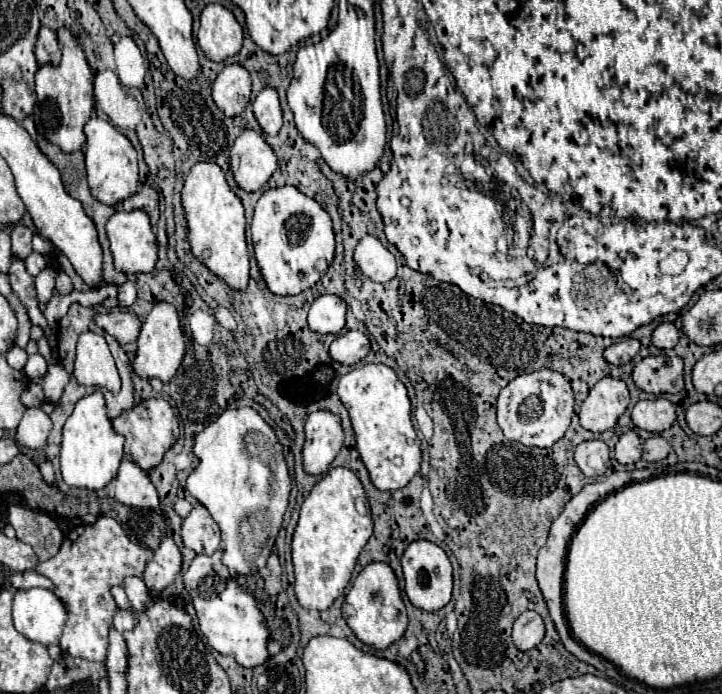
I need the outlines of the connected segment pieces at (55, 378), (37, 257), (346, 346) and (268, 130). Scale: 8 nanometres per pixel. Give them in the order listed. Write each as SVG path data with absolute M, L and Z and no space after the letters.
M54 363L48 367L48 375L44 379L40 379L38 385L42 385L48 403L58 403L68 381L70 381L70 373L64 371L64 367L60 367L60 363Z
M32 251L32 253L24 259L24 265L26 265L26 271L28 271L32 277L36 277L36 275L46 267L46 257L40 255L40 253L36 253L36 251Z
M346 331L330 345L330 355L342 365L354 365L370 353L370 341L362 331Z
M264 87L254 99L254 115L266 135L276 135L282 127L282 109L278 93L272 87Z

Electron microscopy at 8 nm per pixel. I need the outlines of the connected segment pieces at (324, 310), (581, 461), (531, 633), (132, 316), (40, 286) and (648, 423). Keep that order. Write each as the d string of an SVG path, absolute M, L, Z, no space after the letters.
M320 295L308 313L308 325L316 333L340 333L346 325L346 303L338 295Z
M602 439L584 441L576 447L574 461L584 475L598 477L598 475L604 475L610 465L610 449Z
M524 611L514 623L512 639L514 639L514 645L520 651L534 649L544 639L544 621L542 621L542 617L536 611Z
M118 309L112 313L98 313L96 323L100 323L100 327L104 327L104 331L108 331L112 337L116 337L120 345L136 341L140 335L140 327L142 327L142 321L138 319L138 315L134 311L126 311L126 309L122 309L122 311Z
M48 267L36 277L36 291L38 291L38 299L42 303L48 303L48 299L54 293L54 277L56 277L56 271L52 271Z
M662 397L652 401L638 401L632 409L634 425L652 433L662 433L670 429L674 419L676 419L674 405Z

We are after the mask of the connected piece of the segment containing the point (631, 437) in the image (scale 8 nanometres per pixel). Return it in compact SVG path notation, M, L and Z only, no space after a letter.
M634 431L624 433L618 439L618 443L616 443L614 455L616 455L616 461L622 463L622 465L636 463L640 459L640 455L642 455L642 441L640 441L640 437Z

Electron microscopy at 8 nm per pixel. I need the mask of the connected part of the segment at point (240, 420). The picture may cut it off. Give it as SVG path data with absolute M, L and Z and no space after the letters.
M252 407L226 409L196 435L194 453L200 459L186 489L214 517L222 531L222 563L236 575L250 575L266 565L274 539L288 509L292 479L274 429Z

